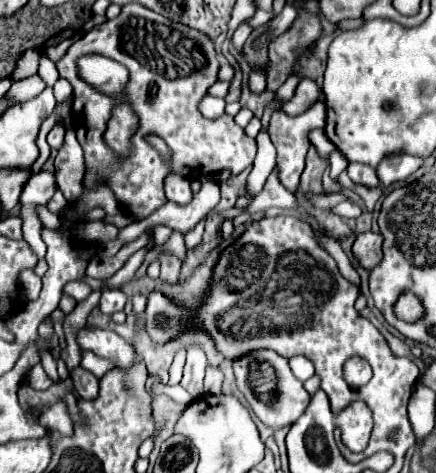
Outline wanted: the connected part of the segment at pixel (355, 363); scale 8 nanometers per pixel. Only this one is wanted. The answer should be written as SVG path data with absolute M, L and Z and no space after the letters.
M353 357L344 365L344 377L348 383L368 383L372 377L372 369L364 359Z

